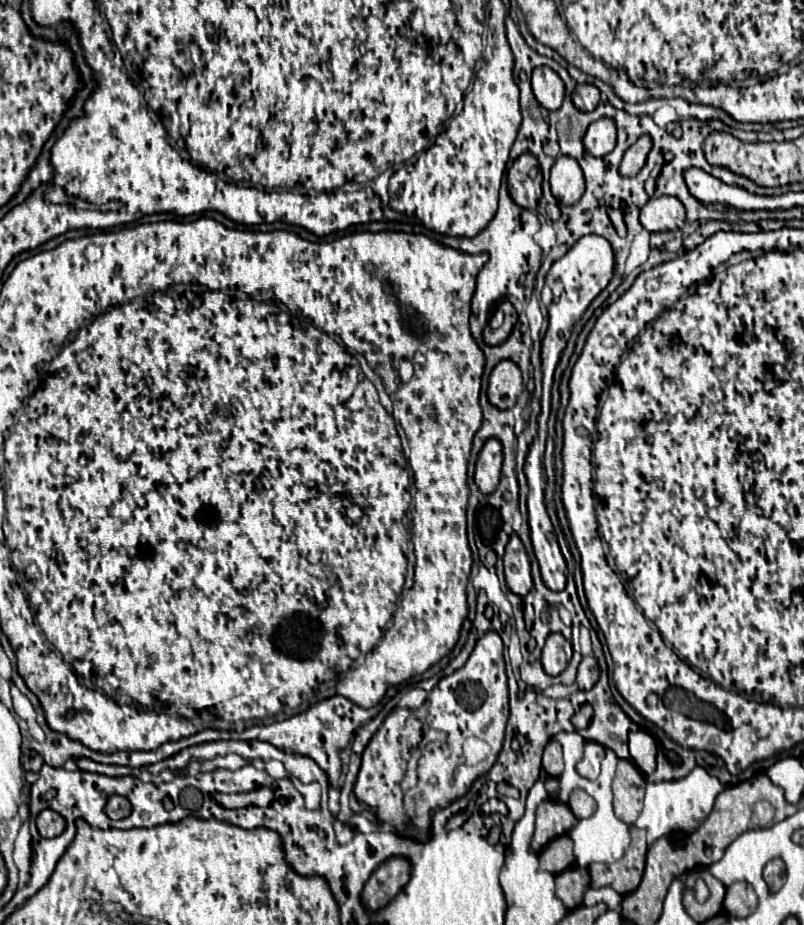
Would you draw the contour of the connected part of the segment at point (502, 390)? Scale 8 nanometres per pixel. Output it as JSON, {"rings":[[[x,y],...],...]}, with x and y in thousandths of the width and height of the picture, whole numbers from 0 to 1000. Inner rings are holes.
{"rings":[[[623,390],[621,395],[616,395],[606,421],[608,436],[618,442],[633,442],[641,438],[648,423],[650,423],[650,412],[646,397],[638,390]]]}

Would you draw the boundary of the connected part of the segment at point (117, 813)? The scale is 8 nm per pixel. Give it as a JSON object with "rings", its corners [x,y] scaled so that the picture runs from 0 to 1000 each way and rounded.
{"rings":[[[141,859],[141,862],[136,862],[136,866],[133,866],[133,870],[131,870],[131,879],[133,879],[138,885],[155,885],[155,883],[160,883],[160,879],[163,879],[163,870],[160,870],[160,866],[158,866],[155,862]]]}

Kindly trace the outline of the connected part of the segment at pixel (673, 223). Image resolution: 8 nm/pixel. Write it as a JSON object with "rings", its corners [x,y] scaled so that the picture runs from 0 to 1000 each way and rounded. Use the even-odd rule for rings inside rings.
{"rings":[[[842,213],[807,215],[797,226],[797,243],[805,250],[840,250],[852,243],[852,224]]]}

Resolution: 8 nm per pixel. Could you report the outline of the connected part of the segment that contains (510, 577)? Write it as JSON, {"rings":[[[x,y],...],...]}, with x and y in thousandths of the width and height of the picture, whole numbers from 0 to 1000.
{"rings":[[[638,578],[628,591],[626,611],[628,611],[628,628],[633,639],[641,643],[655,643],[663,635],[660,611],[653,591],[643,578]]]}

